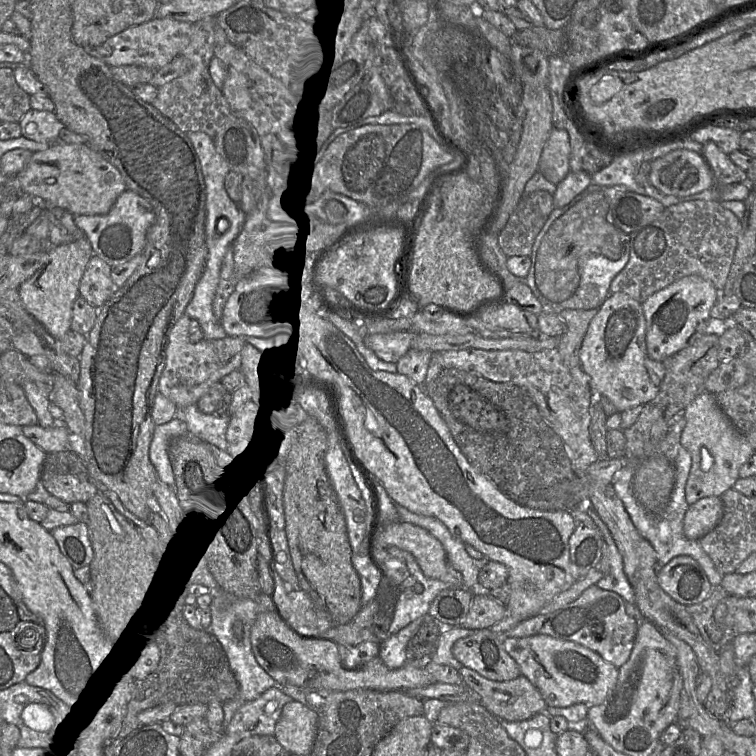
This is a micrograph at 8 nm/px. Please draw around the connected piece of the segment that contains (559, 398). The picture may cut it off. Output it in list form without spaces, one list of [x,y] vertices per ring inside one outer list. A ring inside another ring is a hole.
[[[469,348],[433,353],[441,353],[444,368],[467,371],[493,382],[514,384],[525,390],[547,424],[562,438],[576,476],[585,475],[590,465],[599,460],[589,431],[591,389],[573,378],[557,348],[537,352]]]

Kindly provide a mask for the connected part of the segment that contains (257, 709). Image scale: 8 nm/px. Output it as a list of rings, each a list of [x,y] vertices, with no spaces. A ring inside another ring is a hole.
[[[281,686],[268,689],[258,699],[241,706],[233,717],[230,726],[232,739],[246,739],[248,737],[273,736],[285,704],[293,699],[282,691]],[[269,701],[276,701],[277,707],[272,714],[265,713],[265,706]]]

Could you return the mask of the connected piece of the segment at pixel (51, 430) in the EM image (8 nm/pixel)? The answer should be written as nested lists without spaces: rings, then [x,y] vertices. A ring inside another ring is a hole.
[[[39,424],[22,427],[23,434],[46,454],[71,448],[70,431],[64,424],[44,428]]]

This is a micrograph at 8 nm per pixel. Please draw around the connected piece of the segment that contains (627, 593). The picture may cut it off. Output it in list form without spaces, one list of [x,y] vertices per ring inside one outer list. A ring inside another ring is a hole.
[[[588,504],[587,513],[598,526],[603,540],[608,548],[608,558],[610,564],[609,573],[604,575],[596,585],[603,590],[616,592],[630,604],[636,604],[634,589],[624,572],[623,557],[618,550],[608,526],[603,522],[596,510]]]

